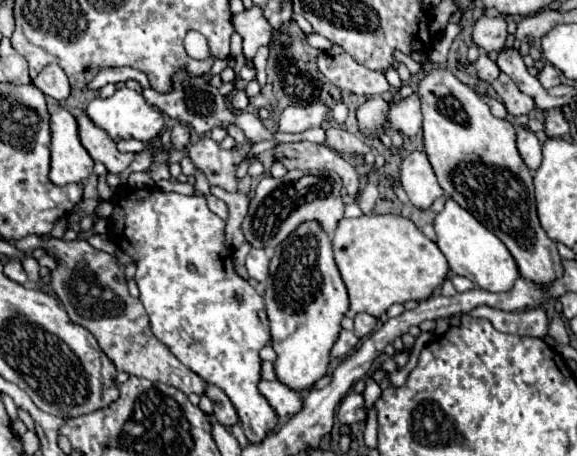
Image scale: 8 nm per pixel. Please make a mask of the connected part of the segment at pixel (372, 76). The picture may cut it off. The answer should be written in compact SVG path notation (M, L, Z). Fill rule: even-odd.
M337 44L325 52L319 52L317 66L329 82L357 96L373 96L389 90L389 82L383 72L363 68Z

